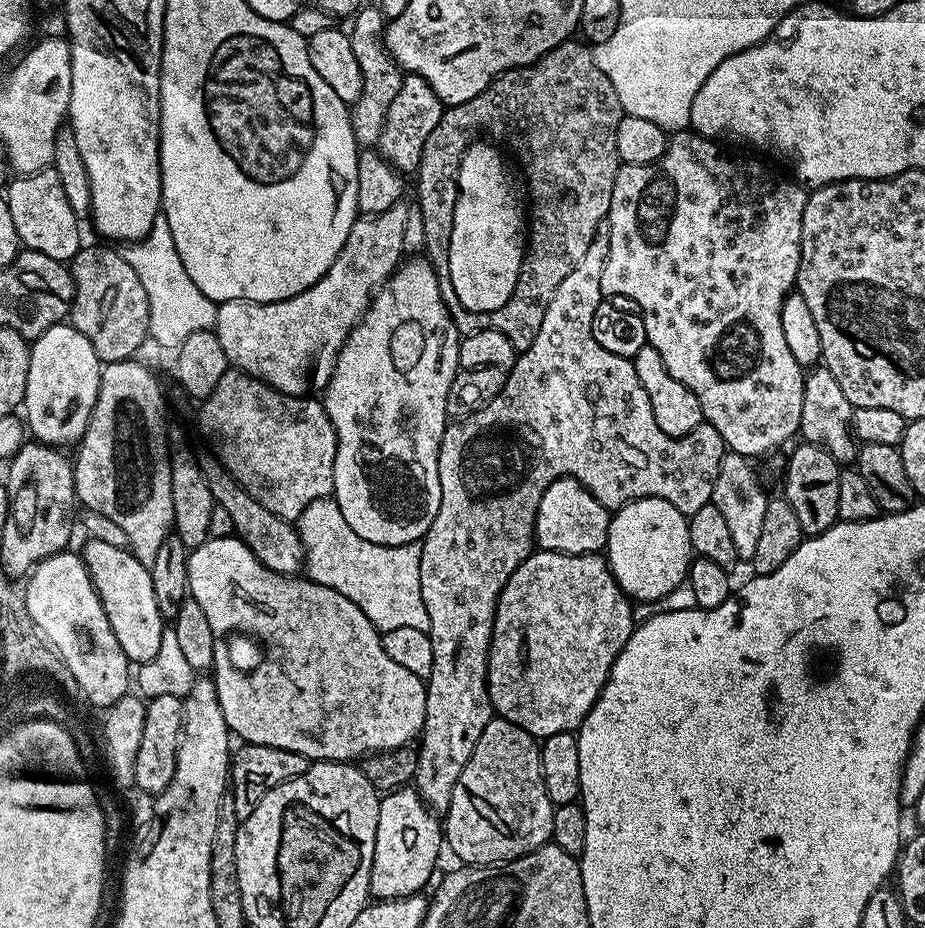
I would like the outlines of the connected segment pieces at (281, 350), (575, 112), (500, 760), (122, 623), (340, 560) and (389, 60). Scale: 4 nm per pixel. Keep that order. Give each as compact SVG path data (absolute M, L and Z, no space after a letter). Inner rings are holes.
M401 202L390 206L390 210L382 210L381 212L373 212L371 214L361 215L354 222L354 226L350 230L350 234L346 238L346 246L342 246L342 250L338 254L338 258L334 258L334 262L330 266L330 270L326 270L326 274L322 278L318 278L318 282L314 282L314 286L310 286L306 290L302 290L302 294L294 294L294 298L286 298L278 302L254 302L253 300L222 300L219 301L216 309L216 326L215 334L218 342L222 342L222 350L226 350L226 358L229 365L235 371L245 372L247 376L252 376L256 380L261 380L264 384L269 384L271 388L277 388L279 392L286 393L287 396L306 396L309 394L319 393L328 387L332 371L336 365L338 354L342 350L344 340L348 337L349 332L360 323L364 317L364 311L370 307L378 289L383 285L384 281L400 267L402 257L405 255L402 244L402 237L405 233L406 210L408 204Z
M569 38L562 41L558 46L554 46L554 50L550 50L545 56L538 58L533 64L523 64L520 68L507 68L502 75L495 76L492 79L490 86L486 86L486 90L482 90L482 94L469 96L468 100L461 104L453 104L445 107L442 118L438 118L438 126L434 126L433 132L426 137L426 146L422 146L420 165L416 167L414 173L414 179L416 179L416 196L414 196L414 202L422 210L423 255L432 264L432 267L436 269L438 290L446 302L449 314L452 315L452 321L456 324L456 328L461 334L469 336L470 334L474 334L477 328L497 328L506 333L506 335L511 336L513 341L520 342L520 339L524 336L524 324L520 319L528 312L528 295L540 284L541 301L547 302L552 297L552 291L562 282L562 278L566 278L566 274L570 274L570 270L574 270L574 266L578 266L578 262L582 262L582 258L586 258L586 250L590 250L590 242L594 238L594 234L601 231L602 225L608 218L610 198L614 194L614 178L618 178L618 170L621 165L618 158L618 122L622 122L625 114L622 102L618 102L618 90L614 90L614 82L610 82L610 78L606 78L606 74L602 74L602 70L598 70L595 51L587 43L581 42L576 38ZM479 128L484 132L489 132L493 136L489 136L493 141L499 142L501 145L509 144L516 151L516 156L520 159L521 166L524 167L524 176L528 179L528 192L526 188L526 196L527 199L528 196L532 199L532 208L530 204L530 231L526 236L524 260L520 263L520 271L524 275L521 275L520 281L516 283L516 288L512 292L512 299L508 301L508 307L499 308L493 312L481 312L480 322L470 322L470 312L464 309L462 302L458 302L458 298L452 292L452 284L448 281L448 239L452 233L452 219L454 218L454 210L456 209L456 175L460 169L460 159L463 158L469 144L473 143L475 136L472 135Z
M494 718L486 726L482 738L478 738L478 746L474 746L474 754L470 754L470 762L466 762L466 770L458 777L458 786L454 786L454 798L450 798L450 806L442 820L442 836L446 848L460 859L464 866L495 866L538 850L552 839L552 799L546 794L546 782L542 778L542 762L540 761L540 744L537 737L531 736L522 726L514 726L514 722Z
M91 538L85 541L82 547L84 565L94 582L102 610L106 610L106 618L110 618L110 630L114 630L114 638L118 638L118 646L122 646L122 654L136 666L150 662L150 658L158 654L158 642L162 642L166 621L158 610L158 602L154 602L149 565L138 562L128 548L110 546Z
M332 496L310 502L294 523L304 547L307 579L330 586L330 590L338 590L338 594L350 598L381 633L398 630L398 626L428 631L430 614L426 614L422 602L419 543L382 546L358 538L346 518L342 518L342 510L338 510L338 502Z
M361 7L350 20L350 46L354 46L354 58L362 69L362 94L355 104L351 105L350 115L357 145L360 148L376 148L382 138L382 126L386 126L386 113L394 103L394 97L402 86L405 73L384 47L386 21L379 8L363 8Z

